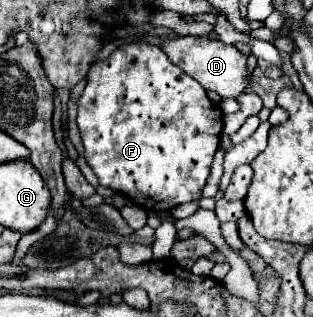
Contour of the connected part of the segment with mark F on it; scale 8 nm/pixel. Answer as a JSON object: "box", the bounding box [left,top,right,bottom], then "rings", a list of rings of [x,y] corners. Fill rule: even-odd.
{"box":[76,43,222,211],"rings":[[[128,43],[90,67],[84,93],[78,99],[76,121],[86,163],[96,173],[100,185],[120,191],[148,211],[170,211],[200,197],[210,175],[212,157],[220,145],[222,117],[220,107],[208,99],[206,89],[176,67],[158,45]]]}

